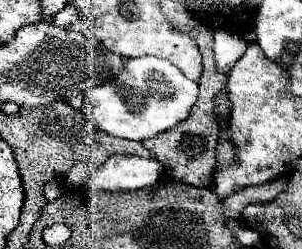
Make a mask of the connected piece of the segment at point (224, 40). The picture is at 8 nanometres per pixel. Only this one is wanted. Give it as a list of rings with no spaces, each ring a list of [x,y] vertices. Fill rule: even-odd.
[[[223,31],[223,35],[215,35],[215,67],[221,69],[223,73],[229,73],[231,67],[237,63],[237,59],[245,53],[245,39],[231,33]]]

